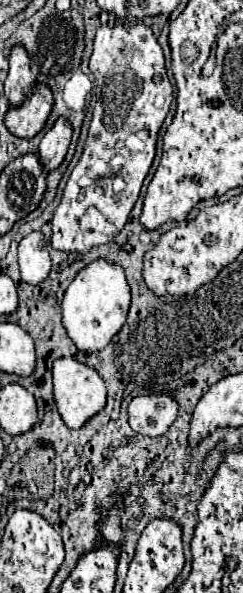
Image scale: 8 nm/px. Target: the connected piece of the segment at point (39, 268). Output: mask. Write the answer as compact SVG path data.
M32 231L18 243L20 277L28 285L42 283L50 273L50 255L42 231Z

